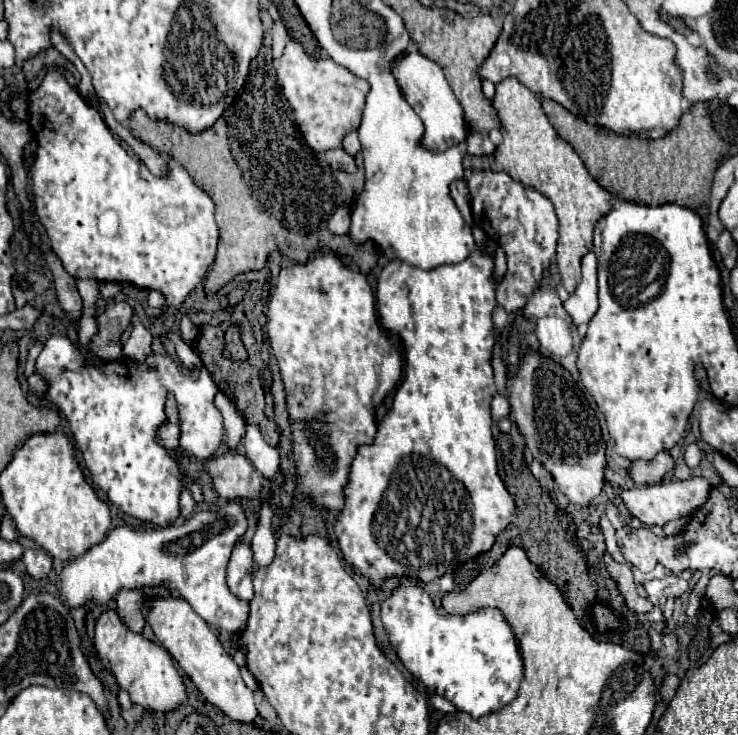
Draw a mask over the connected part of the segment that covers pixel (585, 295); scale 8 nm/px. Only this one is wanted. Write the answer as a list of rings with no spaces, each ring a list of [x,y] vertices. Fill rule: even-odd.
[[[590,252],[582,258],[582,282],[564,300],[564,310],[570,314],[574,326],[588,324],[598,310],[598,284],[596,284],[596,256]]]

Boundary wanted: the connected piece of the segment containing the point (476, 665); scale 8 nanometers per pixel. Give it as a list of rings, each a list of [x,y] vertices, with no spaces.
[[[412,582],[410,586],[398,586],[396,590],[392,590],[392,594],[382,602],[380,618],[390,646],[394,648],[404,668],[414,678],[422,680],[428,692],[450,700],[458,710],[468,712],[472,718],[494,714],[518,696],[524,676],[524,664],[514,630],[510,628],[510,622],[506,620],[502,610],[480,608],[478,612],[468,612],[464,616],[446,614],[434,606],[434,600],[424,592],[422,582]]]

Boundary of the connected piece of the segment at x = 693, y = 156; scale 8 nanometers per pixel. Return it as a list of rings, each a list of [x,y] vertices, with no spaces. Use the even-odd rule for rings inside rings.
[[[544,98],[542,108],[550,118],[556,132],[572,144],[576,154],[584,160],[588,172],[600,182],[602,188],[630,202],[658,206],[666,202],[682,204],[690,210],[698,210],[708,202],[710,184],[716,168],[720,166],[722,138],[716,134],[708,116],[708,102],[692,104],[682,118],[678,128],[670,130],[664,138],[646,140],[638,136],[612,134],[604,128],[592,126],[586,120],[570,114],[564,106]]]

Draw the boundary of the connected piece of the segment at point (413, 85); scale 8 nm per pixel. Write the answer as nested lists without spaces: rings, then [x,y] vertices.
[[[410,46],[410,52],[406,52],[404,56],[400,56],[398,60],[392,62],[392,72],[394,72],[398,86],[402,88],[402,94],[406,96],[408,104],[414,108],[414,112],[424,122],[426,134],[422,138],[422,144],[428,150],[444,152],[446,148],[466,140],[468,132],[466,132],[464,110],[462,110],[460,102],[456,100],[448,80],[444,78],[444,70],[436,62],[422,56],[416,46]]]

